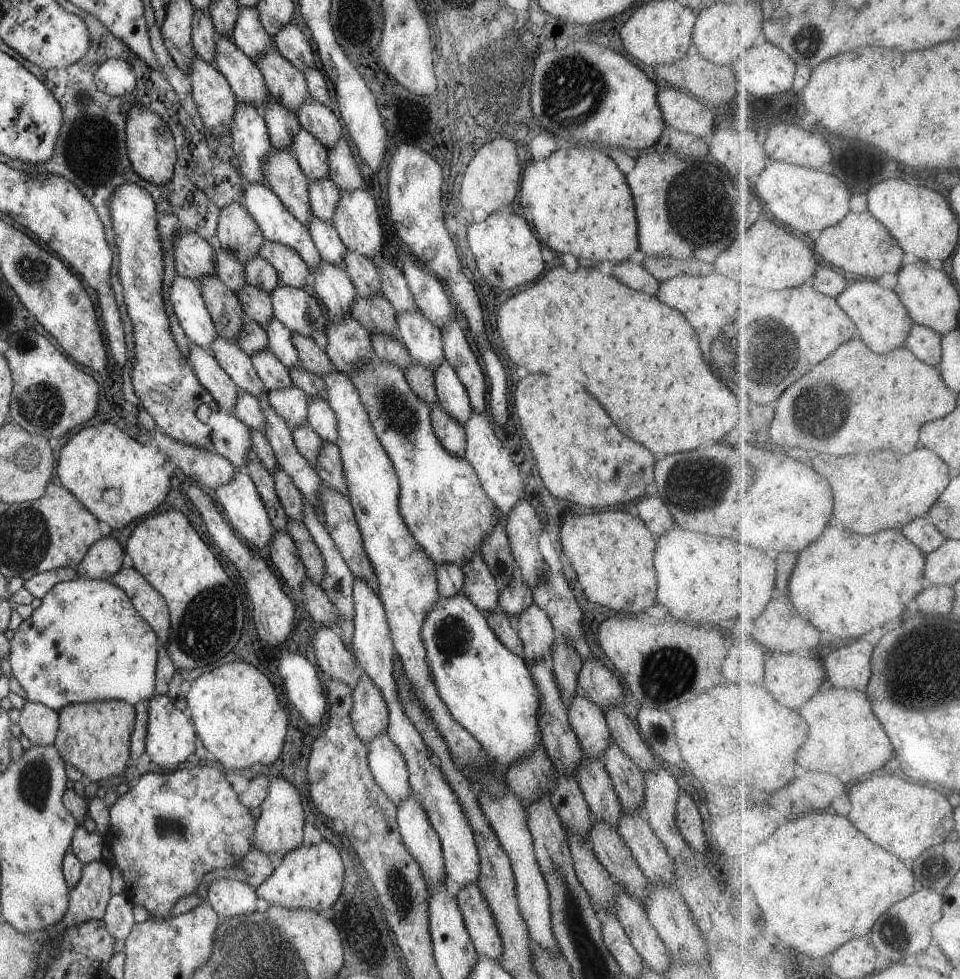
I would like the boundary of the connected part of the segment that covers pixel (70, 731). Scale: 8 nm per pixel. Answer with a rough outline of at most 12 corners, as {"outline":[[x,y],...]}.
{"outline":[[68,704],[53,745],[98,782],[131,765],[135,708]]}

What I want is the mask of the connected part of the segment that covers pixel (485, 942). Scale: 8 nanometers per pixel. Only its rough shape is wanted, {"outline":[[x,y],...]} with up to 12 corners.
{"outline":[[478,885],[454,895],[477,955],[502,960],[498,926]]}

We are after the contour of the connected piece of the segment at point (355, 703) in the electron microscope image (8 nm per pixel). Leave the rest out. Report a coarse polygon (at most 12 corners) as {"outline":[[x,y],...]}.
{"outline":[[362,674],[350,718],[368,744],[386,732],[389,712],[380,688]]}

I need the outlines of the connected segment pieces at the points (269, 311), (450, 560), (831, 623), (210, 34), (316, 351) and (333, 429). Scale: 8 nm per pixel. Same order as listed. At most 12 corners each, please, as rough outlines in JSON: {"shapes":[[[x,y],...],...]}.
{"shapes":[[[244,284],[236,293],[246,319],[272,322],[269,294]],[[405,372],[350,374],[435,565],[464,566],[500,516],[432,430]],[[830,526],[790,584],[822,632],[861,639],[926,590],[903,530]],[[194,11],[195,54],[216,68],[220,36],[207,12]],[[292,334],[299,364],[324,378],[335,371],[314,340]],[[309,398],[308,428],[338,442],[338,420],[327,400]]]}

